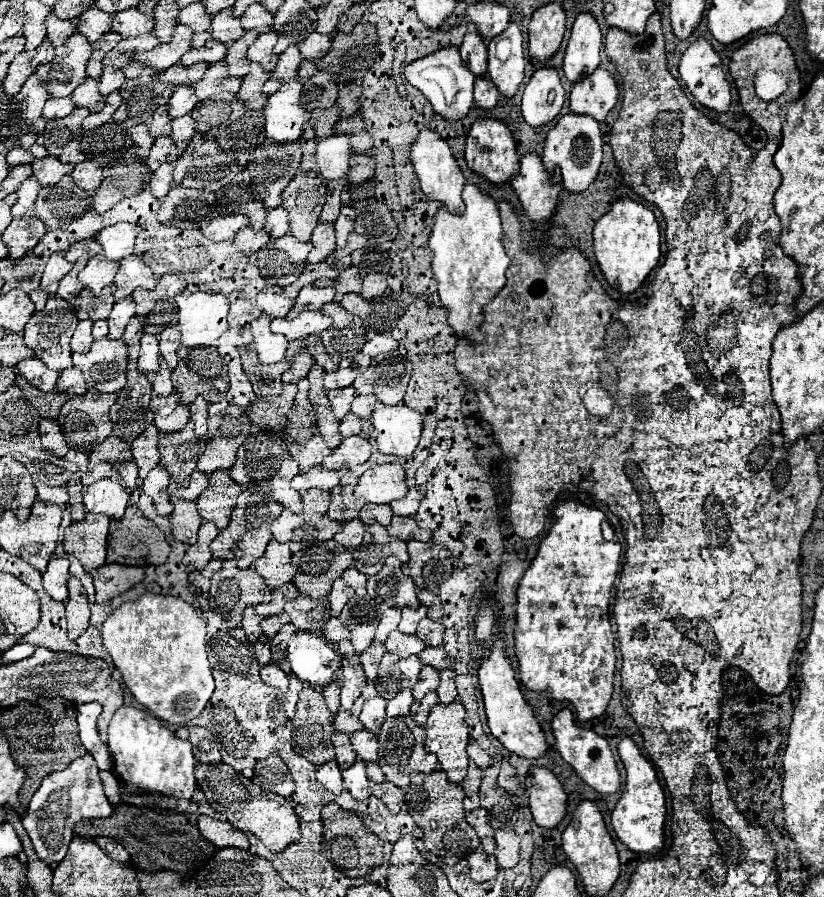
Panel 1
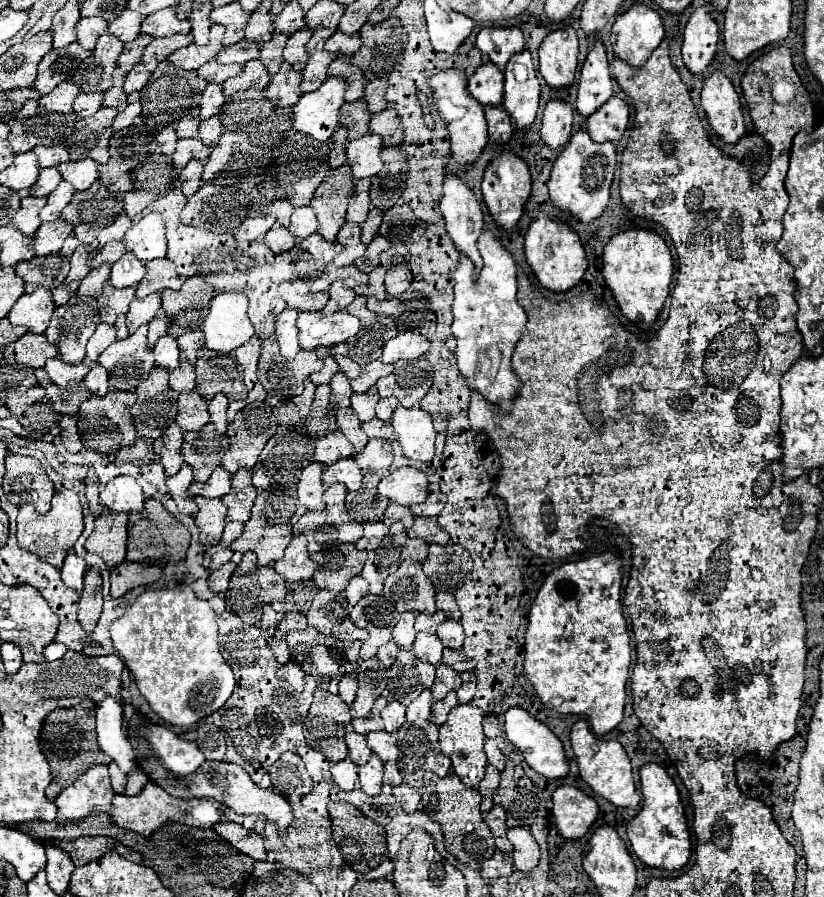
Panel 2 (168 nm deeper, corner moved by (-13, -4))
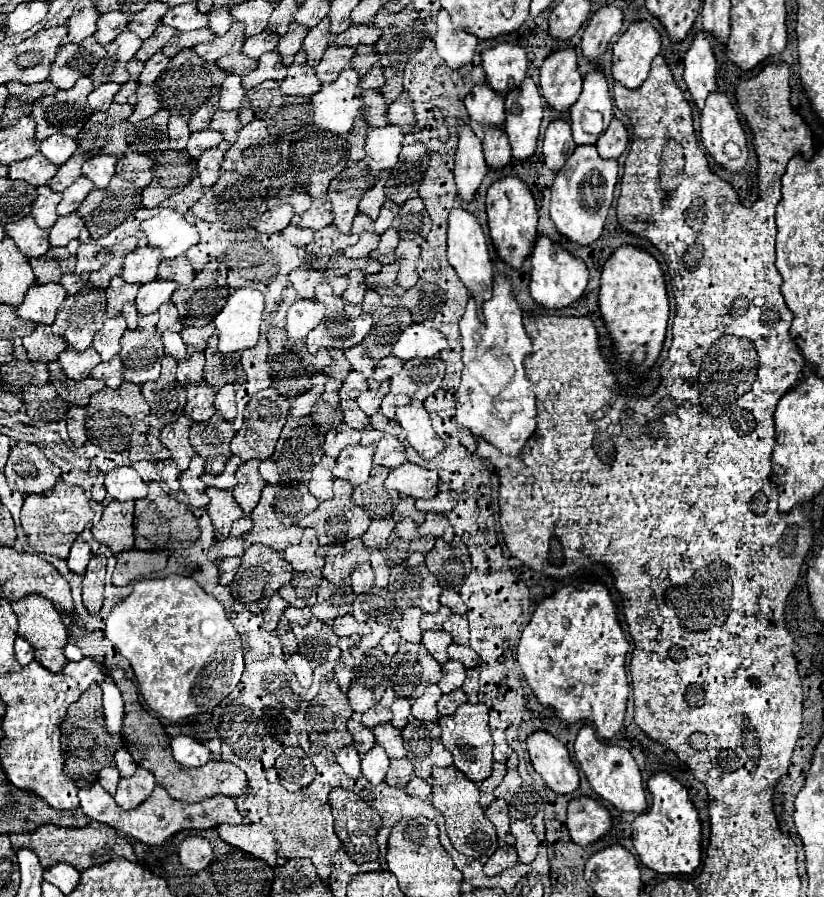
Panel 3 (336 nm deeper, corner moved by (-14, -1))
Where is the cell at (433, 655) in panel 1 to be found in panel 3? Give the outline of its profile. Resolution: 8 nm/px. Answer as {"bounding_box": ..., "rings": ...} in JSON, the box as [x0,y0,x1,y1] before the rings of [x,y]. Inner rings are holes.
{"bounding_box":[448,643,480,667],"rings":[[[452,643],[448,647],[448,655],[450,655],[450,659],[464,663],[464,667],[476,667],[476,665],[480,665],[480,657],[470,647],[466,647],[466,645]]]}

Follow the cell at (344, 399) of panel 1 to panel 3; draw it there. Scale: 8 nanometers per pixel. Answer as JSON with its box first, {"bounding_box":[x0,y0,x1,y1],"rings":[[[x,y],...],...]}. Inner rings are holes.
{"bounding_box":[356,381,389,417],"rings":[[[384,381],[376,390],[367,390],[356,399],[358,407],[370,417],[380,411],[382,399],[389,393],[389,381]]]}

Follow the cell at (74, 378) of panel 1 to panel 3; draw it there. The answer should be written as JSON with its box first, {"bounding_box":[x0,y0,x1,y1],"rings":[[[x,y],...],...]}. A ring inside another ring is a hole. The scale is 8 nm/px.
{"bounding_box":[92,357,122,389],"rings":[[[114,357],[110,361],[96,365],[92,369],[92,377],[102,379],[106,383],[106,387],[110,387],[110,389],[120,387],[120,383],[122,383],[122,361],[120,361],[120,357]]]}

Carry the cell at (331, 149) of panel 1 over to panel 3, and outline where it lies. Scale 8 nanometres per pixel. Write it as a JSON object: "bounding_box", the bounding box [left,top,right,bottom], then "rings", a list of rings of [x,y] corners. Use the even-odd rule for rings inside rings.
{"bounding_box":[364,125,404,171],"rings":[[[394,125],[370,129],[366,135],[366,145],[364,145],[364,151],[366,151],[364,161],[366,161],[368,169],[372,169],[372,171],[390,169],[390,153],[386,153],[386,151],[400,153],[402,141],[404,141],[404,135]]]}

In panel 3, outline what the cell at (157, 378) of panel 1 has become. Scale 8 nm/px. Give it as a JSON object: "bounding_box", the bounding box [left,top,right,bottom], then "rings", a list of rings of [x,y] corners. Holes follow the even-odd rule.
{"bounding_box":[176,349,204,385],"rings":[[[194,349],[194,351],[188,353],[188,357],[186,357],[184,361],[178,363],[176,379],[178,379],[182,385],[202,381],[202,367],[198,367],[198,363],[204,363],[204,353]]]}

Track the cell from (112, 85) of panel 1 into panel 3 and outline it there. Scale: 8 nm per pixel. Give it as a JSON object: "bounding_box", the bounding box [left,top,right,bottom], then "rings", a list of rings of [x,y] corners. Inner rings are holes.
{"bounding_box":[138,51,170,83],"rings":[[[160,51],[154,53],[154,55],[144,63],[144,69],[142,69],[142,73],[140,73],[138,83],[154,83],[156,77],[166,69],[168,61],[170,61],[170,59],[164,57]]]}

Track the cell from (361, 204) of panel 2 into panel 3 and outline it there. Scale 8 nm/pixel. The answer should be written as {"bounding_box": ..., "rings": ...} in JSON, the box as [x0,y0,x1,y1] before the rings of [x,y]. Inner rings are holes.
{"bounding_box":[360,171,390,219],"rings":[[[380,171],[378,173],[378,181],[374,183],[374,187],[370,187],[364,193],[364,199],[360,199],[360,213],[362,215],[368,215],[370,219],[378,217],[378,211],[380,211],[382,203],[386,201],[386,197],[384,197],[384,183],[386,183],[388,175],[390,175],[390,171]]]}

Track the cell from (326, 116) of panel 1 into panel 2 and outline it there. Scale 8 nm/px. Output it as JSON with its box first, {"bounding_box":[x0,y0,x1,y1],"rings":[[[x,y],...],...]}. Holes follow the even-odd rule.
{"bounding_box":[341,98,371,140],"rings":[[[359,98],[357,102],[343,104],[341,126],[345,126],[349,130],[349,140],[367,134],[369,132],[369,120],[371,120],[371,112],[367,112],[363,98]]]}

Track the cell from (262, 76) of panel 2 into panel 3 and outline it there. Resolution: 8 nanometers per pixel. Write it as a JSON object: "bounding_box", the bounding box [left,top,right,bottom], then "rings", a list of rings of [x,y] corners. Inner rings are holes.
{"bounding_box":[242,51,286,89],"rings":[[[276,51],[272,53],[264,53],[258,59],[258,67],[254,71],[250,71],[248,75],[242,77],[242,83],[246,89],[252,89],[256,85],[260,85],[266,79],[274,79],[274,81],[282,81],[286,77],[286,67],[282,65],[280,55],[276,55]]]}

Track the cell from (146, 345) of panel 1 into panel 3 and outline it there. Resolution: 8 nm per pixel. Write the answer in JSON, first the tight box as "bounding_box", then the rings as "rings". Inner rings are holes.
{"bounding_box":[162,331,186,361],"rings":[[[172,331],[162,333],[162,343],[164,343],[164,351],[170,357],[174,357],[176,361],[182,361],[186,357],[186,345],[184,345],[180,333],[172,333]]]}

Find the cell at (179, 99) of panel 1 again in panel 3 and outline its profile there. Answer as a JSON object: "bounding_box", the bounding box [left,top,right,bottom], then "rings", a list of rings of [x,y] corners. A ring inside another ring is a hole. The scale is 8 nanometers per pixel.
{"bounding_box":[220,75,244,109],"rings":[[[228,75],[220,87],[220,109],[244,107],[244,87],[240,75]]]}

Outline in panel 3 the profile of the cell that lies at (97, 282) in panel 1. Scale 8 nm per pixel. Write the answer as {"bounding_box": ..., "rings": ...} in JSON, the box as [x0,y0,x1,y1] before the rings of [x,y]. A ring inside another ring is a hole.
{"bounding_box":[120,247,160,283],"rings":[[[136,247],[124,257],[120,275],[126,283],[148,283],[156,277],[156,267],[160,261],[160,253],[156,253],[152,247]]]}

